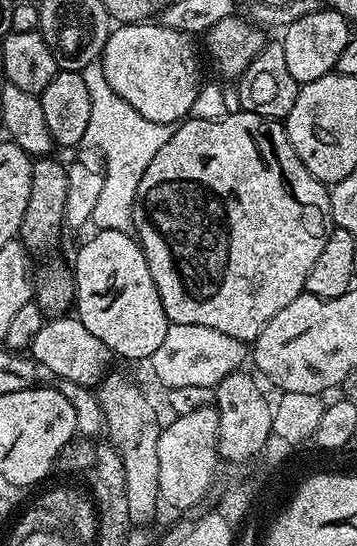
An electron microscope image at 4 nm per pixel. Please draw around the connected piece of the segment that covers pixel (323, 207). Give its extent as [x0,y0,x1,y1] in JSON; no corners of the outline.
[132,110,331,342]

